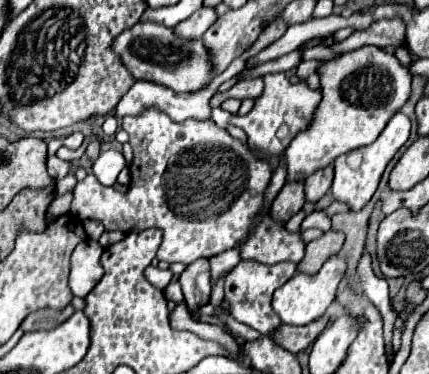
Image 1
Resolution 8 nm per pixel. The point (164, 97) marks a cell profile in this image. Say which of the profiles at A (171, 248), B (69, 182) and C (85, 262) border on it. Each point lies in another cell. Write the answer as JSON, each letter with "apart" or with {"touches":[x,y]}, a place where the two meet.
{"A":{"touches":[166,114]},"B":"apart","C":"apart"}

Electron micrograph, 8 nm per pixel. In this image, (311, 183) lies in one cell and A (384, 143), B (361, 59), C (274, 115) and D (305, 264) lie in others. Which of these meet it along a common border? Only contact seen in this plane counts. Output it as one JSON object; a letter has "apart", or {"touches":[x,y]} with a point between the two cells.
{"A":{"touches":[333,178]},"B":{"touches":[317,171]},"C":"apart","D":"apart"}

